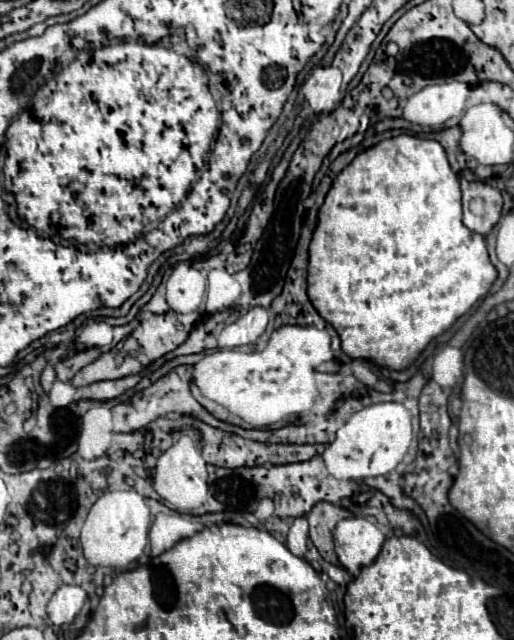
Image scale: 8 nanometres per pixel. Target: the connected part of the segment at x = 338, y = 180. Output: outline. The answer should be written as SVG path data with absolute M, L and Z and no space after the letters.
M397 135L385 141L379 141L377 145L361 151L333 181L325 203L319 209L319 223L317 229L313 233L309 245L309 275L307 275L307 283L309 283L309 299L313 303L313 307L317 309L317 313L329 323L333 325L333 329L337 331L339 339L341 339L341 349L353 357L353 359L369 359L381 367L387 369L395 369L395 371L403 371L407 369L417 357L419 353L427 347L427 343L441 335L443 331L447 331L461 315L465 315L479 299L483 299L493 281L497 279L497 269L493 267L489 253L487 253L487 243L485 237L479 233L469 231L463 223L461 223L463 211L461 211L461 189L459 189L459 175L449 167L445 149L435 141L435 139L419 139L415 135Z

